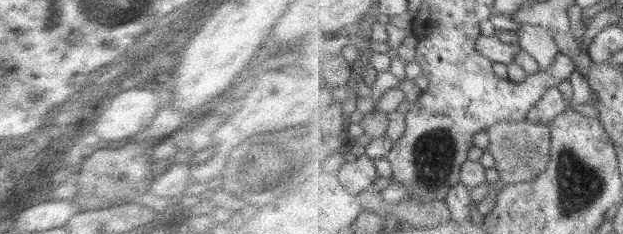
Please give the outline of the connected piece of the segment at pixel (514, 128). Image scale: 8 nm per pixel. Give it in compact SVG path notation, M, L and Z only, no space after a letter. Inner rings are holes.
M529 120L522 122L507 122L497 124L486 131L490 134L491 150L495 154L495 148L503 151L502 159L497 160L495 167L500 173L500 181L505 184L533 182L537 177L547 171L552 160L552 131L549 125L531 123Z

